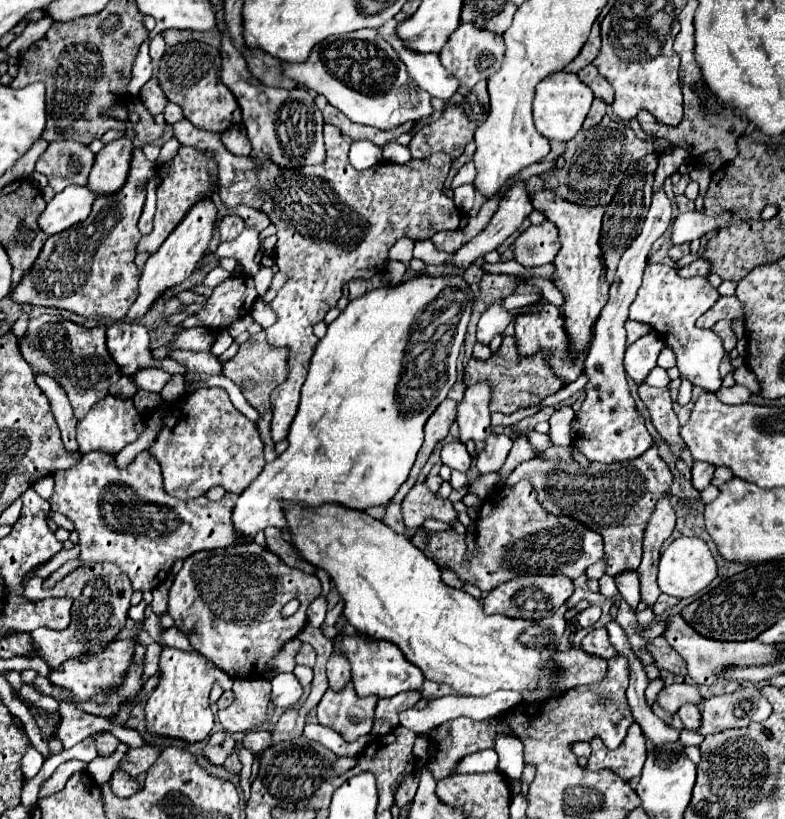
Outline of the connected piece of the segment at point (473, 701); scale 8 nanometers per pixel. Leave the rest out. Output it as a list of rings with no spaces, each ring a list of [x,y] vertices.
[[[497,691],[493,695],[487,695],[487,697],[465,697],[465,695],[445,695],[445,697],[439,697],[439,699],[433,699],[429,701],[429,705],[423,709],[423,711],[417,711],[417,709],[405,709],[401,715],[399,715],[399,723],[405,725],[407,729],[411,731],[417,731],[419,735],[427,733],[429,729],[445,723],[445,721],[451,721],[451,719],[457,719],[457,717],[469,717],[473,721],[483,721],[483,719],[489,719],[489,717],[501,717],[505,715],[507,711],[511,711],[515,705],[521,703],[521,695],[515,693],[515,691]]]

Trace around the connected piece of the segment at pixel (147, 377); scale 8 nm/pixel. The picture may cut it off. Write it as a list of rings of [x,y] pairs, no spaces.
[[[143,367],[131,375],[131,381],[135,383],[137,389],[155,391],[155,393],[159,393],[163,389],[167,379],[169,379],[169,373],[165,373],[163,369],[157,369],[157,367]]]

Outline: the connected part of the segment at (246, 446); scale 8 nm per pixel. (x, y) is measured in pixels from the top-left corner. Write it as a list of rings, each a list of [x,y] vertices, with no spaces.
[[[207,387],[189,391],[183,399],[169,403],[161,431],[147,451],[151,451],[161,465],[165,491],[177,499],[189,501],[205,495],[205,491],[215,485],[221,485],[227,493],[239,495],[263,471],[263,449],[257,425],[233,407],[227,391]]]

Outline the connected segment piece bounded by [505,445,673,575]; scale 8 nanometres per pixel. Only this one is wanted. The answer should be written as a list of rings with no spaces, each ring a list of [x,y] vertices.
[[[651,445],[651,449],[637,459],[613,465],[591,463],[587,469],[579,463],[545,463],[537,457],[517,465],[505,485],[511,487],[527,477],[535,483],[537,499],[545,511],[553,515],[569,515],[603,535],[607,575],[619,575],[639,567],[639,559],[643,555],[643,527],[647,527],[647,519],[651,519],[655,503],[669,495],[673,483],[673,473],[659,457],[657,445]]]

